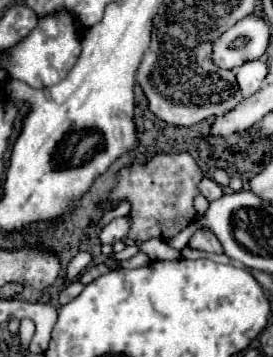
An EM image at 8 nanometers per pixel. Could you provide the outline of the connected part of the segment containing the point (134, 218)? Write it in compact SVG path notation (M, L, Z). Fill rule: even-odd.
M157 153L147 163L131 163L119 171L119 179L111 189L107 201L101 207L107 207L115 201L127 201L131 211L127 215L131 229L129 239L143 243L151 237L171 239L179 231L183 231L195 217L193 199L199 195L199 181L203 179L203 171L197 161L189 153Z

